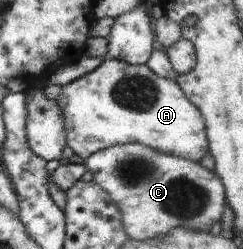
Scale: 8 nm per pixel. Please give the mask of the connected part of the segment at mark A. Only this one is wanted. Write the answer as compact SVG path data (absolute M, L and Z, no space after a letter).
M107 59L94 71L87 73L86 75L62 86L62 90L56 101L47 98L44 93L44 89L39 87L32 91L22 91L26 96L26 137L31 150L40 156L43 160L59 160L62 158L63 148L69 145L69 148L73 150L74 154L81 156L83 160L88 159L94 152L100 151L101 149L108 149L115 145L122 145L127 143L139 143L149 148L158 150L159 152L168 155L177 155L178 157L197 161L203 158L210 152L208 138L206 135L206 124L203 115L198 111L198 108L185 96L185 93L181 90L181 87L176 83L174 78L161 78L157 76L155 72L151 71L150 68L145 65L132 65L117 59Z

